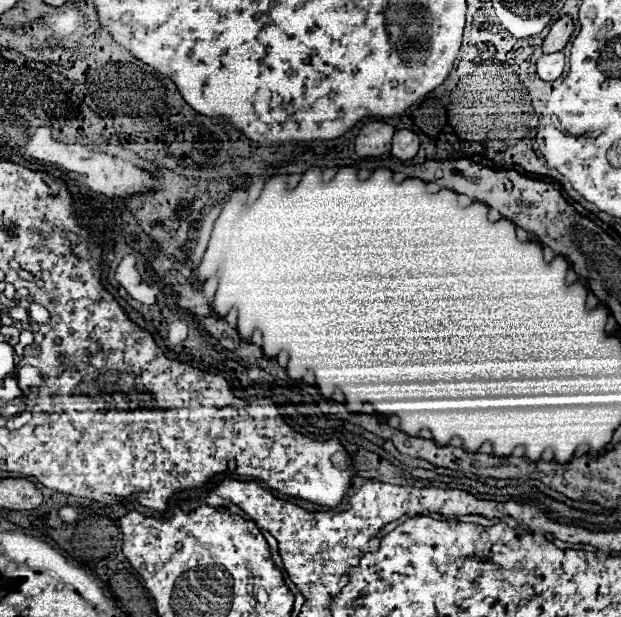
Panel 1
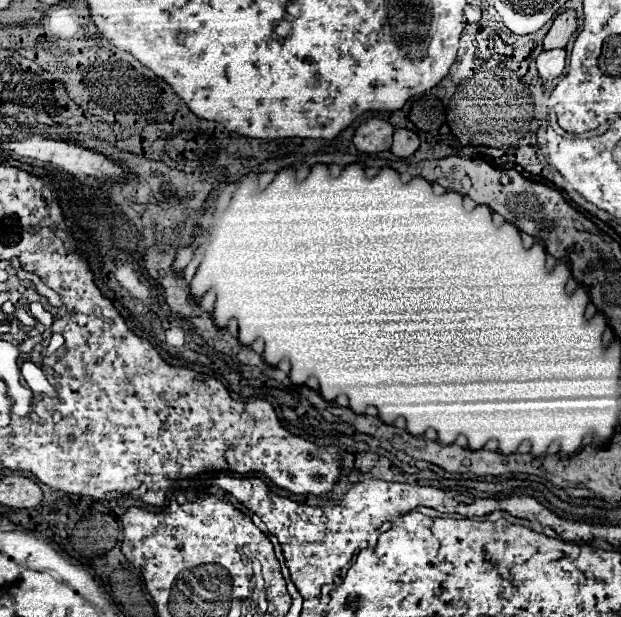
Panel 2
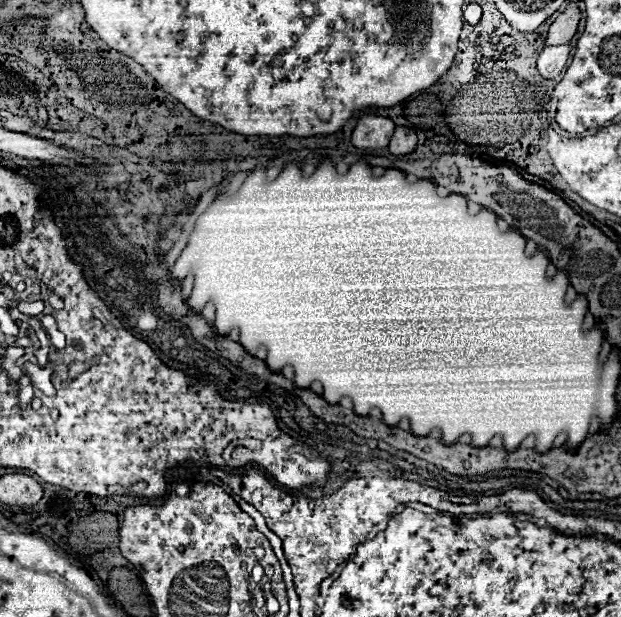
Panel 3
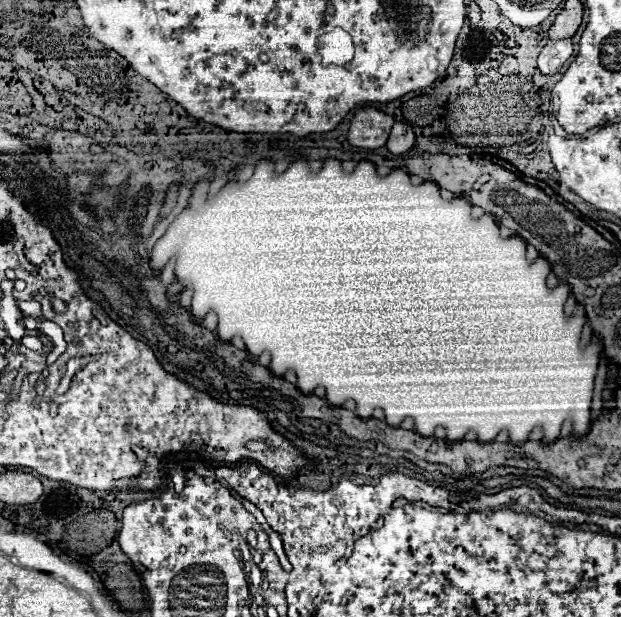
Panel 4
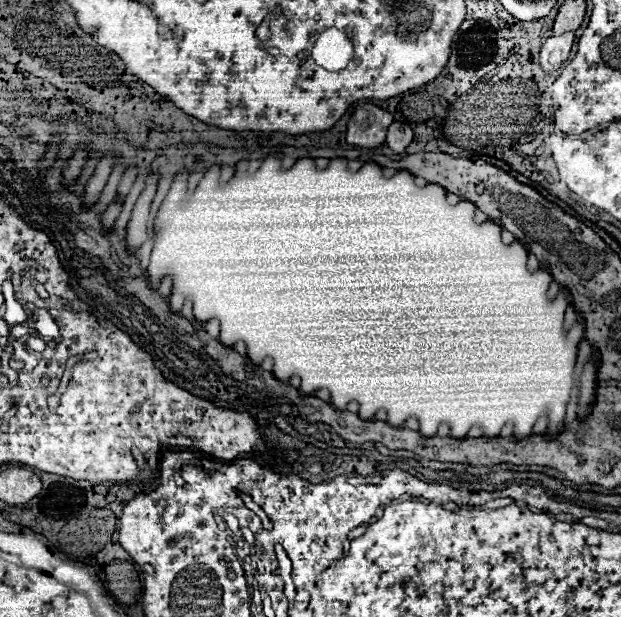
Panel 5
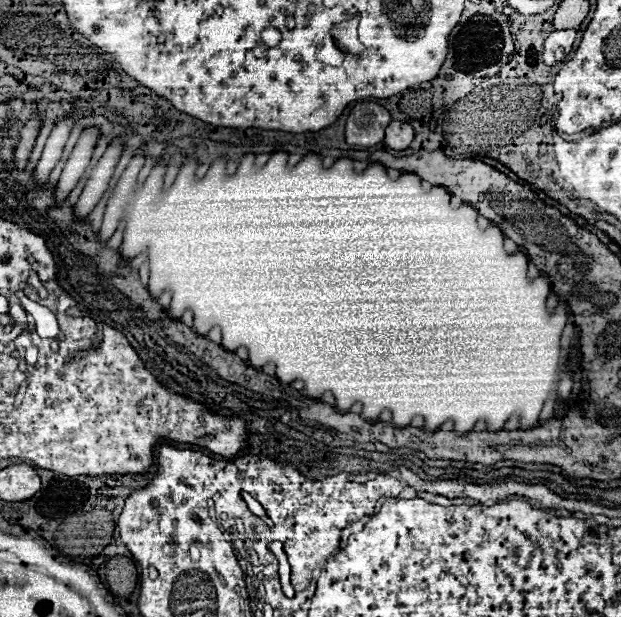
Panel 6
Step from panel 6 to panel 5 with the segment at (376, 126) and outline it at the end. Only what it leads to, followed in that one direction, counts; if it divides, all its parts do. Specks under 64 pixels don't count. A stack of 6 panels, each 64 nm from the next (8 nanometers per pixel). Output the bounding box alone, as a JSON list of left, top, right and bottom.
[346,104,394,148]

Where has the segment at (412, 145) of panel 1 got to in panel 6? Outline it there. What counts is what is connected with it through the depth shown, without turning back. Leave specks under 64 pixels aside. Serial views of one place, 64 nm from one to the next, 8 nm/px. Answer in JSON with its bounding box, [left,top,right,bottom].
[386,120,414,150]

